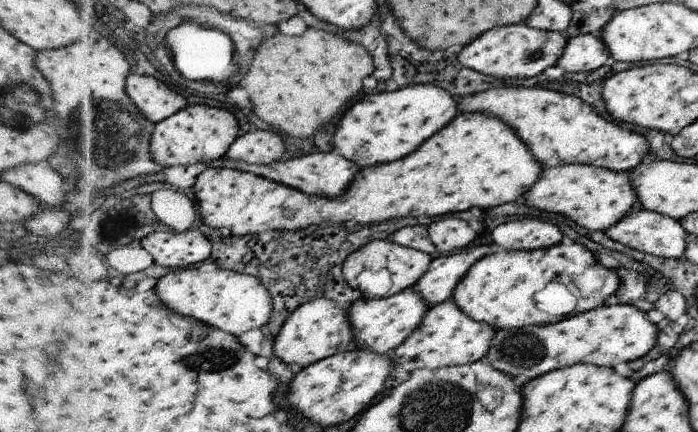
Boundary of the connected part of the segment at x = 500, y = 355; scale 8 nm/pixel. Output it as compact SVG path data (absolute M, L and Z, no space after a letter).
M602 305L598 308L566 317L558 324L519 329L497 329L488 354L482 358L492 368L517 381L529 381L550 370L572 366L578 362L612 366L632 362L648 354L656 344L658 327L646 318L646 313L632 305Z

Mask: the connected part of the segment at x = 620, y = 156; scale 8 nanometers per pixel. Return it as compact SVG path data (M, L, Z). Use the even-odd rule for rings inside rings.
M503 86L454 100L464 112L486 112L488 116L502 116L506 124L514 124L522 140L534 148L532 154L542 166L580 163L628 173L641 163L642 156L648 152L648 141L642 132L638 134L618 124L614 126L614 122L608 122L594 112L581 97L546 86Z

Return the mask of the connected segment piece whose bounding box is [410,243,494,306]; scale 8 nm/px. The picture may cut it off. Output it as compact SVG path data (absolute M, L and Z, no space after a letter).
M483 243L476 248L472 246L468 252L457 252L450 256L438 254L432 260L429 270L413 284L410 290L420 293L428 300L430 306L451 299L454 290L470 272L470 268L480 262L482 256L485 258L492 251L494 244Z

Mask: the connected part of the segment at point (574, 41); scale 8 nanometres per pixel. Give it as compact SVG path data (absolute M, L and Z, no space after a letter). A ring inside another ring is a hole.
M592 34L568 37L564 54L557 60L557 65L565 72L594 72L600 66L609 64L608 46L600 37Z

